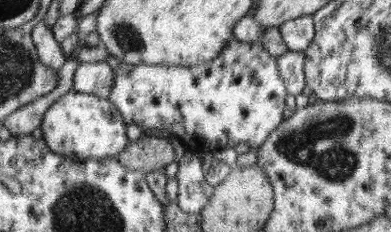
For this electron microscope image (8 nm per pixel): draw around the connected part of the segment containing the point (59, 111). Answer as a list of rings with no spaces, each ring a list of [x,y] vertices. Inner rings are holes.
[[[74,90],[47,110],[41,129],[42,138],[51,151],[83,160],[116,158],[131,144],[127,136],[127,123],[109,99]]]

